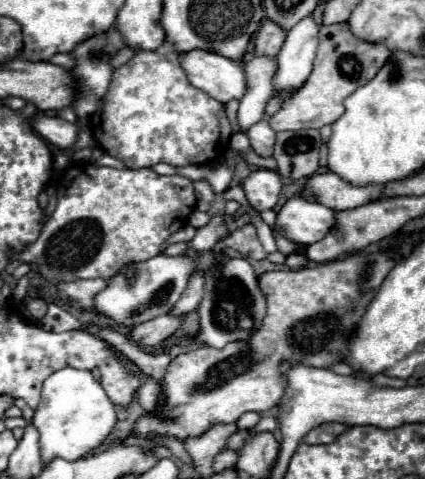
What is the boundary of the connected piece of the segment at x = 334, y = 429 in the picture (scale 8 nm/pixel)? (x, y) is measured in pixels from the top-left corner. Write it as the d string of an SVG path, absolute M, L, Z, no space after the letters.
M333 422L331 424L321 424L321 426L313 428L303 438L303 442L307 442L307 444L329 444L329 442L333 442L345 430L347 430L345 424L333 424Z

